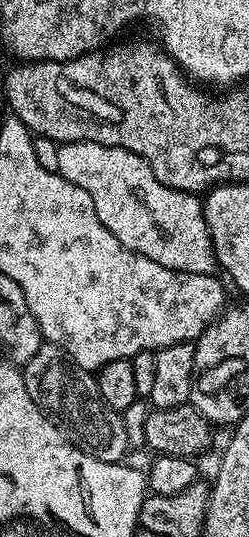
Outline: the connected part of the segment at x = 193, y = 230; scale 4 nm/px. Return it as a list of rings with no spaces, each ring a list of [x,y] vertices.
[[[73,141],[59,145],[58,172],[67,181],[89,191],[97,215],[109,231],[122,243],[134,250],[181,273],[214,274],[217,269],[215,248],[203,218],[203,207],[200,198],[194,192],[182,189],[171,189],[155,178],[155,173],[143,158],[118,145],[102,145],[100,141]]]

